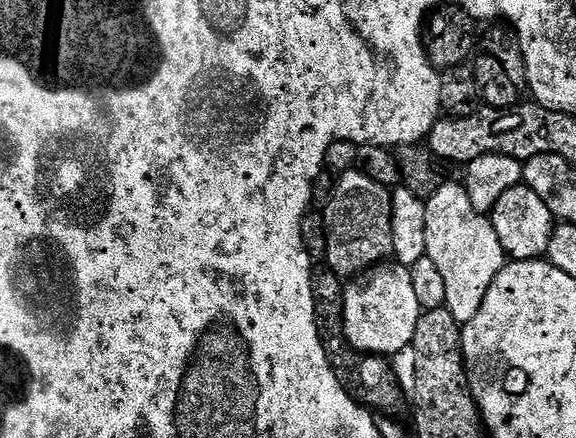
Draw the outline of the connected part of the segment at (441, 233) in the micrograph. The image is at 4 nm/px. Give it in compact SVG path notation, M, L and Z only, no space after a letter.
M446 182L439 190L424 201L425 222L424 222L424 244L425 256L435 262L435 267L443 274L443 281L446 284L446 300L444 307L458 320L458 325L464 324L475 316L481 300L486 294L491 282L496 278L499 270L505 267L507 257L505 252L498 246L493 229L482 213L474 211L469 202L469 195L465 193L460 183L452 184Z

